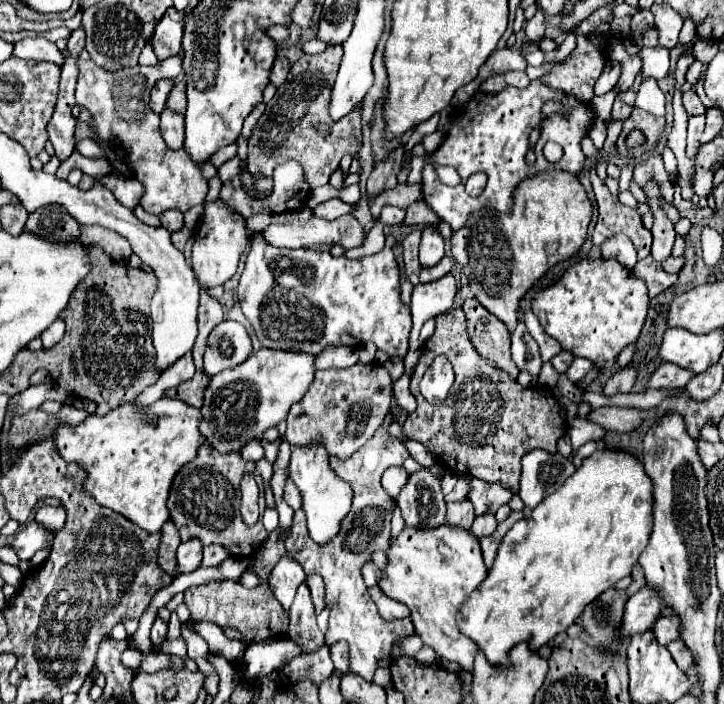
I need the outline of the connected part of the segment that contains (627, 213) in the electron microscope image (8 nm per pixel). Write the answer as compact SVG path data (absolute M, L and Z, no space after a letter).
M591 169L591 181L593 191L599 205L599 219L593 229L593 243L599 247L613 235L625 235L631 239L631 243L637 249L637 257L645 259L651 251L653 235L649 229L645 229L641 221L641 213L637 209L631 209L627 205L621 205L615 201L609 193L609 189L603 185L603 181L597 177L595 169Z

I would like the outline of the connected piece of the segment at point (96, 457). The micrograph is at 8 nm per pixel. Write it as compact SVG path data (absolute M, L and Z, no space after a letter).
M159 399L157 403L147 407L149 413L153 413L155 423L145 425L141 421L139 411L133 405L121 405L113 411L109 411L105 417L89 415L77 429L61 427L55 435L57 451L65 461L77 461L81 467L87 469L89 477L85 483L85 489L95 497L95 501L103 507L109 507L121 515L125 515L129 521L137 523L141 529L155 533L163 527L163 523L169 519L169 509L165 505L169 497L169 489L173 483L173 477L181 471L181 465L187 465L197 457L197 449L205 445L205 437L201 437L199 425L201 425L201 411L193 409L191 405L185 405L179 399Z

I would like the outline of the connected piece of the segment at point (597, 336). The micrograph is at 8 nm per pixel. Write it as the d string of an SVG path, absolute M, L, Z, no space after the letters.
M585 259L567 269L555 285L535 295L533 313L563 349L591 359L595 367L609 369L621 349L639 339L647 317L647 287L615 259Z

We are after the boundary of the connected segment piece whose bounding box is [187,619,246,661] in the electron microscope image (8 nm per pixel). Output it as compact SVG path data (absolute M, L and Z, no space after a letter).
M193 619L187 622L193 623L195 631L207 641L210 652L216 652L229 661L243 659L246 650L244 643L228 639L218 625L210 621L193 621Z

